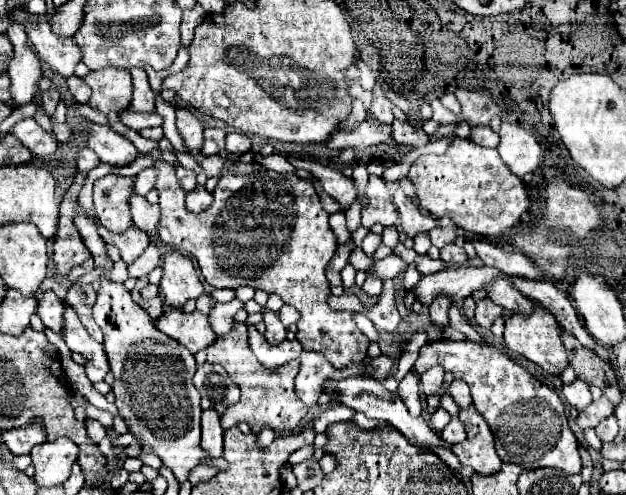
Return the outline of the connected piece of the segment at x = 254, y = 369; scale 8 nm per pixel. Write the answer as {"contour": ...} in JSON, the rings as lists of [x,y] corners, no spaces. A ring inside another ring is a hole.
{"contour":[[[236,324],[230,334],[218,338],[206,352],[208,352],[208,362],[216,362],[216,364],[224,366],[224,370],[228,372],[232,382],[236,386],[240,386],[240,392],[242,392],[240,400],[236,404],[228,406],[224,410],[224,414],[220,416],[224,430],[236,426],[238,422],[246,422],[254,434],[258,434],[264,426],[270,426],[276,432],[282,432],[282,430],[290,432],[306,416],[308,408],[304,402],[298,400],[298,396],[294,392],[294,378],[300,368],[300,360],[288,362],[276,370],[266,370],[264,366],[258,364],[258,360],[254,358],[252,350],[248,346],[246,324]]]}

